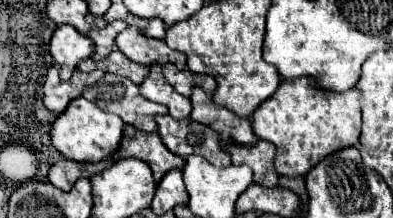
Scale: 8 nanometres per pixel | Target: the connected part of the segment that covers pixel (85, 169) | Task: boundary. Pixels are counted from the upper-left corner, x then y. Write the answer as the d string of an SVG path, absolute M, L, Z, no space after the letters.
M112 158L100 162L74 162L74 160L58 160L48 170L48 182L60 190L70 190L78 178L92 178L94 174L110 168L114 164Z

